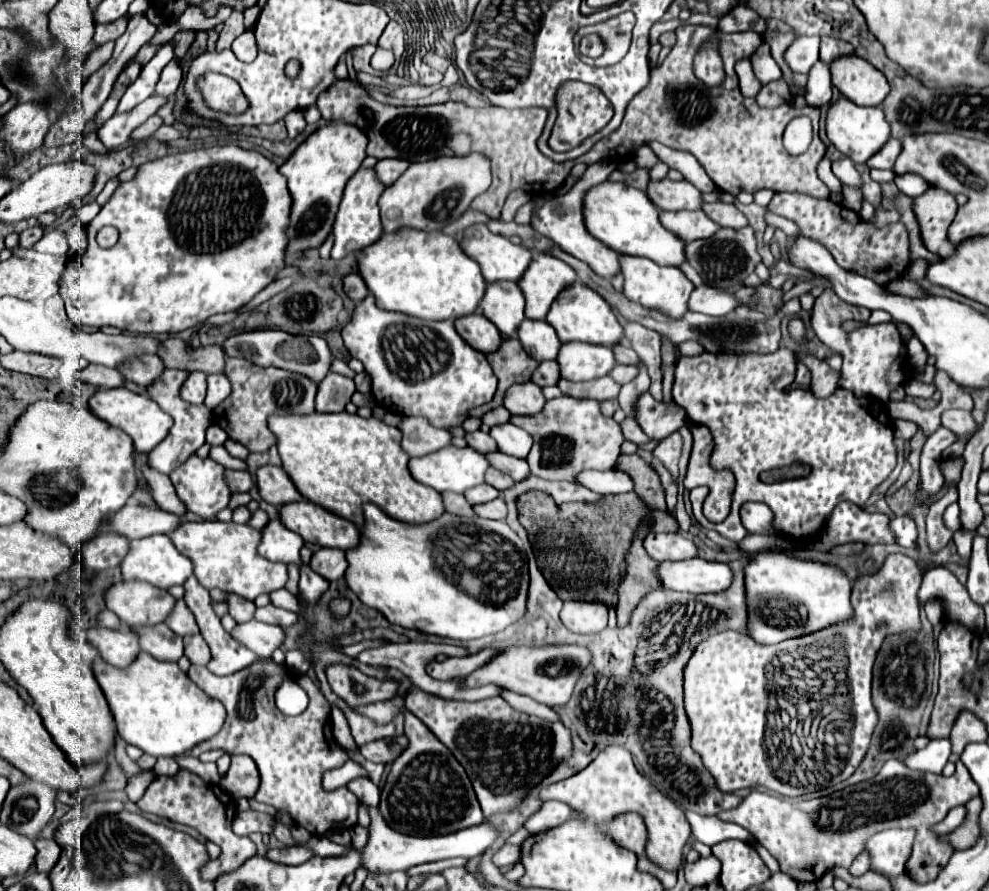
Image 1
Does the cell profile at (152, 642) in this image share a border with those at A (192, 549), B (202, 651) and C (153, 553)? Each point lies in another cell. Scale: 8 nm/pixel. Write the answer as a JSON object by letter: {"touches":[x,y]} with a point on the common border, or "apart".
{"A":"apart","B":{"touches":[183,646]},"C":"apart"}

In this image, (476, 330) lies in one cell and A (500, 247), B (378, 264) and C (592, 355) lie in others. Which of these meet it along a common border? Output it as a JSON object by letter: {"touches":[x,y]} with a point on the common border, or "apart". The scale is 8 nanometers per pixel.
{"A":"apart","B":{"touches":[466,315]},"C":"apart"}

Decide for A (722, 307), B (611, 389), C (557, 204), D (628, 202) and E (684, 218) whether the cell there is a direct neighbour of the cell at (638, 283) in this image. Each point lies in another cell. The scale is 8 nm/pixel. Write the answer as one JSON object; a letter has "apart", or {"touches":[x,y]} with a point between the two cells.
{"A":{"touches":[689,298]},"B":"apart","C":{"touches":[619,264]},"D":{"touches":[651,259]},"E":"apart"}

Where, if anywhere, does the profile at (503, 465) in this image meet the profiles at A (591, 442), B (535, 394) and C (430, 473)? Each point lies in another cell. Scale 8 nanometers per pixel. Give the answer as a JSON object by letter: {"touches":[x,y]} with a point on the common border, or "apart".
{"A":{"touches":[528,465]},"B":"apart","C":{"touches":[487,459]}}

